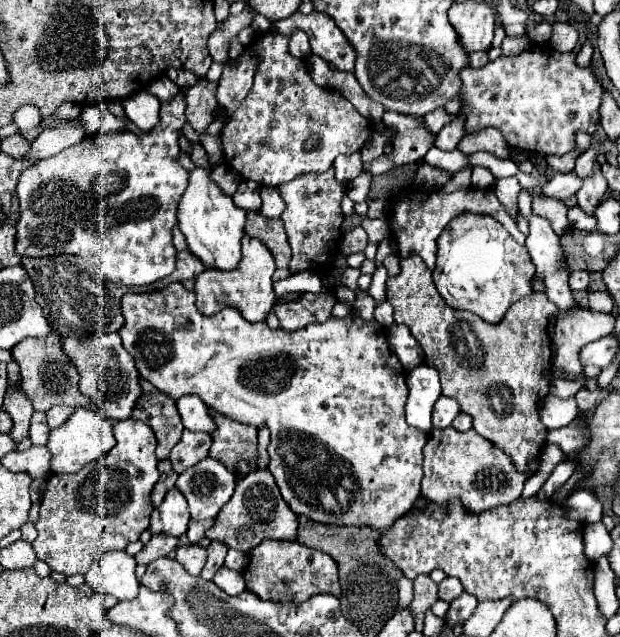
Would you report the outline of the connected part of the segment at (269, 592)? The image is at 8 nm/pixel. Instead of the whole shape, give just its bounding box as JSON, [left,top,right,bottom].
[244,540,340,602]

